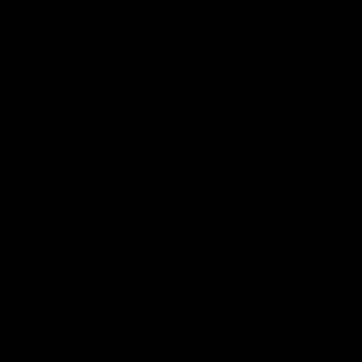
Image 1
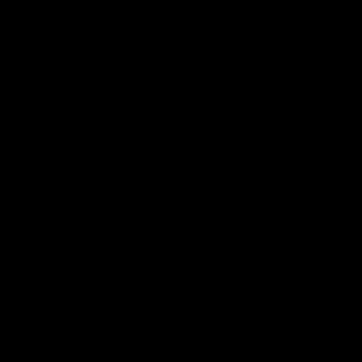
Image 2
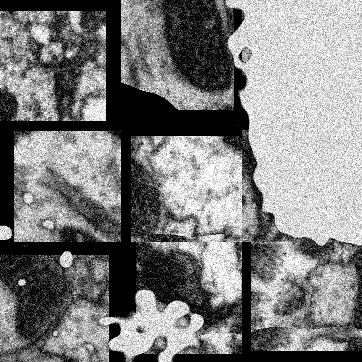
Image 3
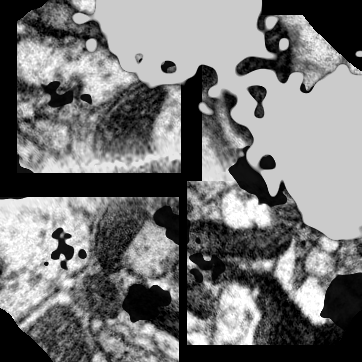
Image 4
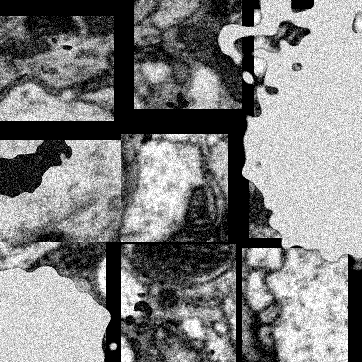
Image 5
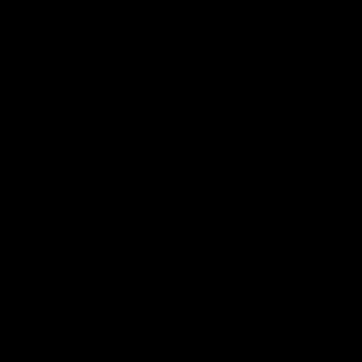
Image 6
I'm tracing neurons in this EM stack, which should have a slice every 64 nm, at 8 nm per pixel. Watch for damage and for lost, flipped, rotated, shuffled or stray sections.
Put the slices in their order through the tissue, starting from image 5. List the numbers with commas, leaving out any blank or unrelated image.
5, 4, 3

